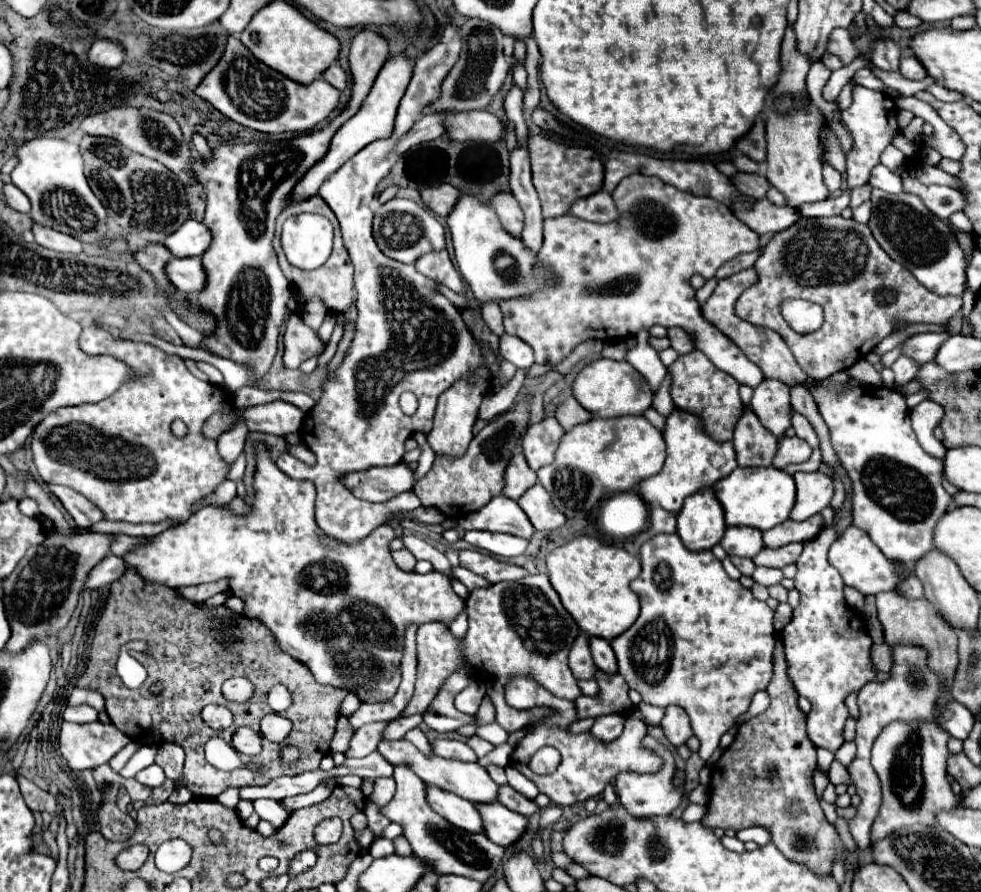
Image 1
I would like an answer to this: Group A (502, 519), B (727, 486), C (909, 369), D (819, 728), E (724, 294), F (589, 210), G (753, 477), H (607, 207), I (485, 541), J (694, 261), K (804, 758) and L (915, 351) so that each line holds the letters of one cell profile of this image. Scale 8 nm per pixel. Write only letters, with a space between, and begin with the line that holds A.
A
B G
C
D
E
F H
I
J
K
L

